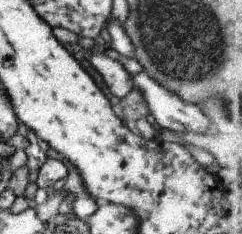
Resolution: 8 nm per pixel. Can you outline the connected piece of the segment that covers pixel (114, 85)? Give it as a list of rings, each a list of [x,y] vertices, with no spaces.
[[[105,53],[89,56],[91,66],[99,73],[113,96],[123,98],[134,86],[128,72],[115,59]]]

